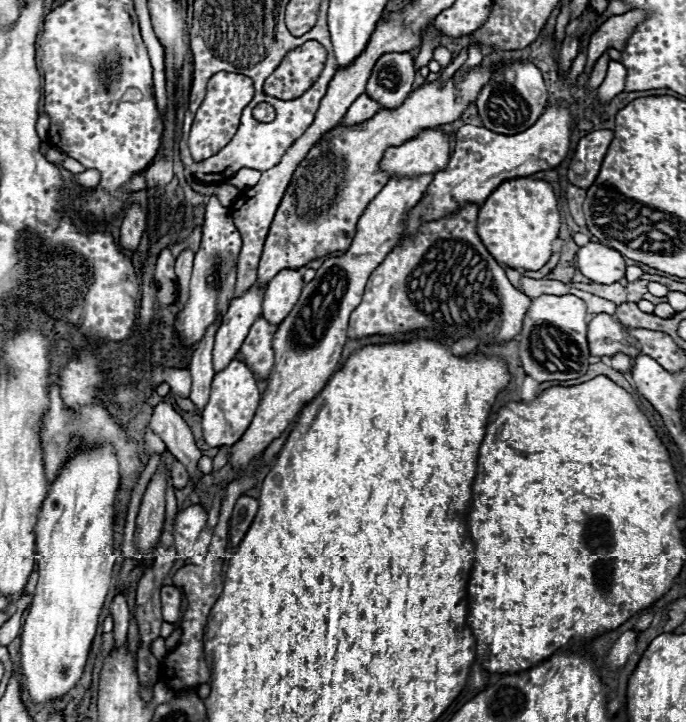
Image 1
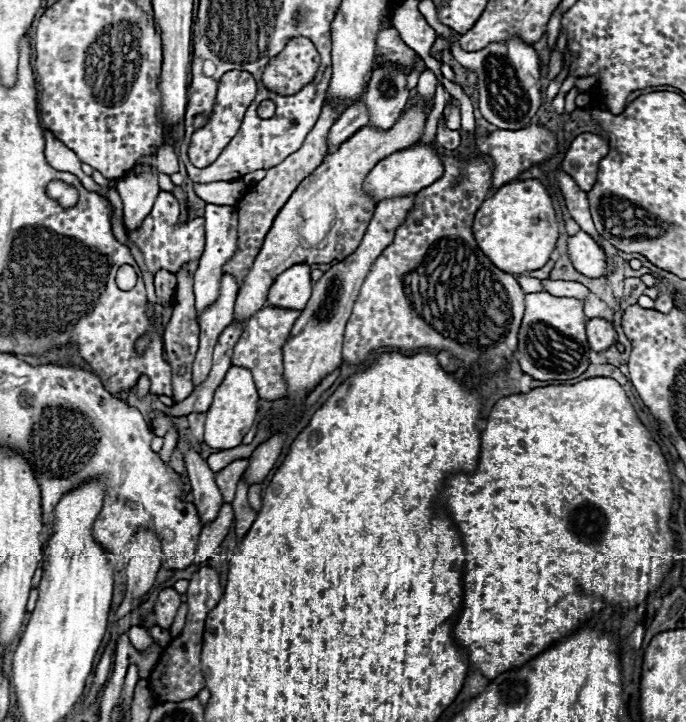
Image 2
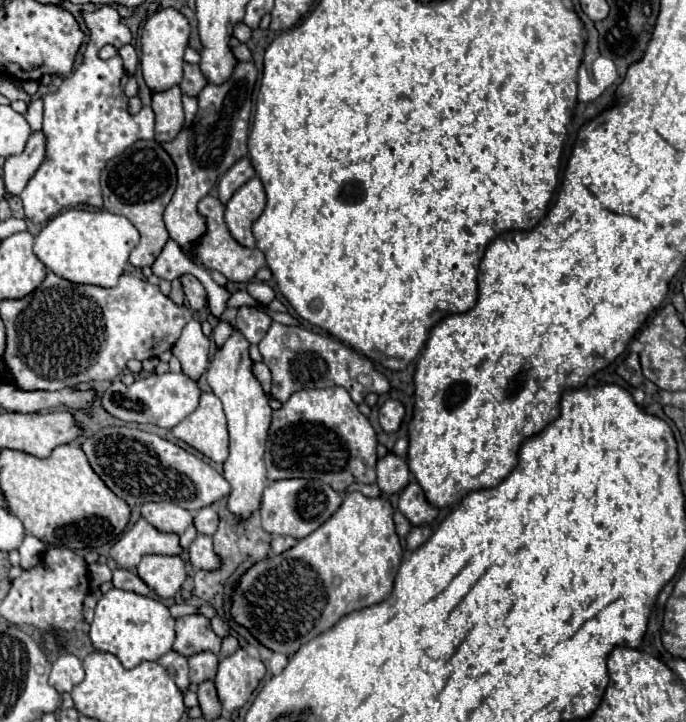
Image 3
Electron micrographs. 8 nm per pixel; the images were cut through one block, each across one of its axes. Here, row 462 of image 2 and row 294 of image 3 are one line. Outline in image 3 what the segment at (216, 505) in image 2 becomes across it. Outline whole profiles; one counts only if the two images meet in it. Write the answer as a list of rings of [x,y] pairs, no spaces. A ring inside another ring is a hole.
[[[184,274],[182,276],[182,286],[184,286],[184,294],[188,298],[188,304],[192,310],[202,310],[208,300],[206,300],[206,290],[204,286],[198,282],[198,278],[194,278],[192,274]]]

